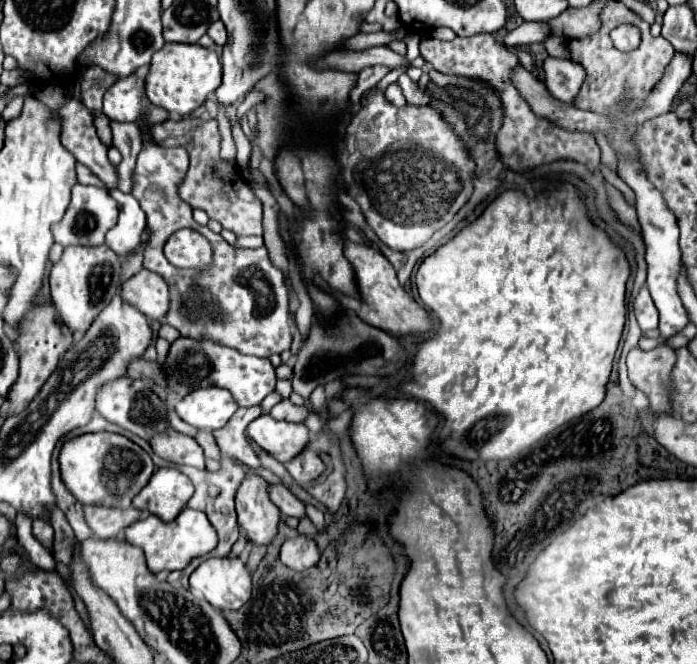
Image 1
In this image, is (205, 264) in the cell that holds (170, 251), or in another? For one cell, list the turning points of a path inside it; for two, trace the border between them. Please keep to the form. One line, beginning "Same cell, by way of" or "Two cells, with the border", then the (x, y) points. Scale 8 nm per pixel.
Same cell, by way of (186, 263)

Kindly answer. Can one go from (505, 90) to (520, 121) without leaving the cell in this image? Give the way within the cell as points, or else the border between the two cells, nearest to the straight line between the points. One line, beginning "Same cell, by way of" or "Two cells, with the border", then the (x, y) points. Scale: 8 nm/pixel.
Same cell, by way of (510, 107)

